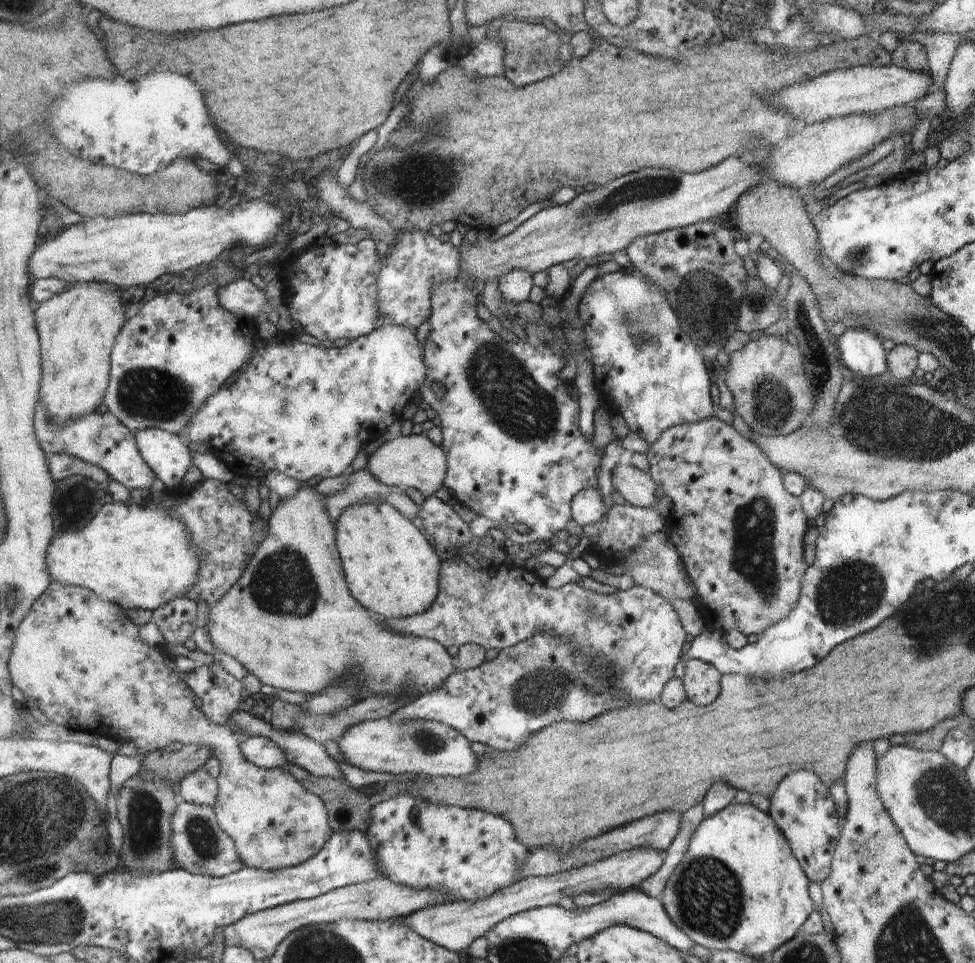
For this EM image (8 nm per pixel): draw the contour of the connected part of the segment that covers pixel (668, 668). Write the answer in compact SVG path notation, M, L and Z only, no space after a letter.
M452 558L452 560L442 561L441 568L441 590L434 603L429 607L428 611L421 612L420 615L412 615L406 618L398 618L398 620L384 620L384 624L392 630L392 632L406 632L407 635L415 637L428 637L445 645L446 648L452 646L462 646L466 643L474 643L482 645L485 650L508 650L510 647L514 647L515 644L522 642L524 639L530 638L534 634L543 633L548 631L557 637L562 637L567 640L577 651L584 651L591 655L598 655L599 659L604 659L607 663L611 664L612 690L616 691L627 704L647 703L648 701L658 701L661 692L672 679L672 672L674 672L674 666L676 662L680 660L680 654L682 654L682 646L686 642L686 631L684 625L681 623L681 617L678 616L677 609L670 606L670 602L662 595L655 593L653 590L644 588L643 586L636 585L633 588L620 590L613 595L605 595L603 593L597 593L596 591L590 591L580 587L577 583L570 583L564 585L562 588L554 589L550 586L546 586L545 581L534 570L527 570L525 568L516 566L514 564L506 565L494 565L490 566L488 570L474 569L467 565L465 561L460 558Z

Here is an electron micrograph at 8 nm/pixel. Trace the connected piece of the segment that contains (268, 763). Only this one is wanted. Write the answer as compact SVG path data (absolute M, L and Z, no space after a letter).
M248 737L240 747L246 760L265 769L280 769L288 762L280 746L266 737Z

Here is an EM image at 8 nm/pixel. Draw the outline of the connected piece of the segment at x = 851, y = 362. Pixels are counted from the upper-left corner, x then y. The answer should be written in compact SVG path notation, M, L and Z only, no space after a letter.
M856 327L846 330L838 338L837 346L847 369L855 376L872 379L887 372L888 352L882 347L883 342L869 328Z

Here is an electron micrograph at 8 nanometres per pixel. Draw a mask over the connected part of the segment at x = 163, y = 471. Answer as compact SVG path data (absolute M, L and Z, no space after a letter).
M147 428L136 432L144 458L169 489L182 488L186 475L196 464L191 445L181 435Z

